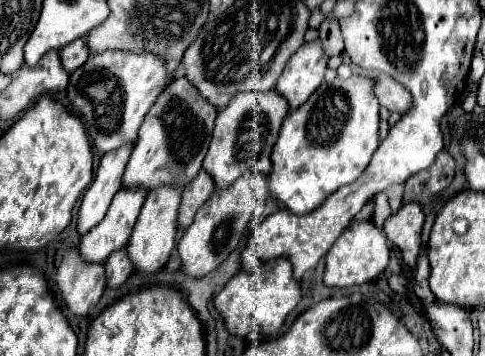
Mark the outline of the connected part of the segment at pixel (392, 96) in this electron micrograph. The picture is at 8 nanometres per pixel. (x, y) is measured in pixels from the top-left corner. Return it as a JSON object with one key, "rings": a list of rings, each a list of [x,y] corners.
{"rings":[[[384,73],[376,75],[376,89],[374,91],[376,91],[380,105],[386,105],[386,109],[390,109],[390,111],[404,115],[404,111],[408,111],[408,107],[412,107],[412,97],[408,95],[408,91]]]}

